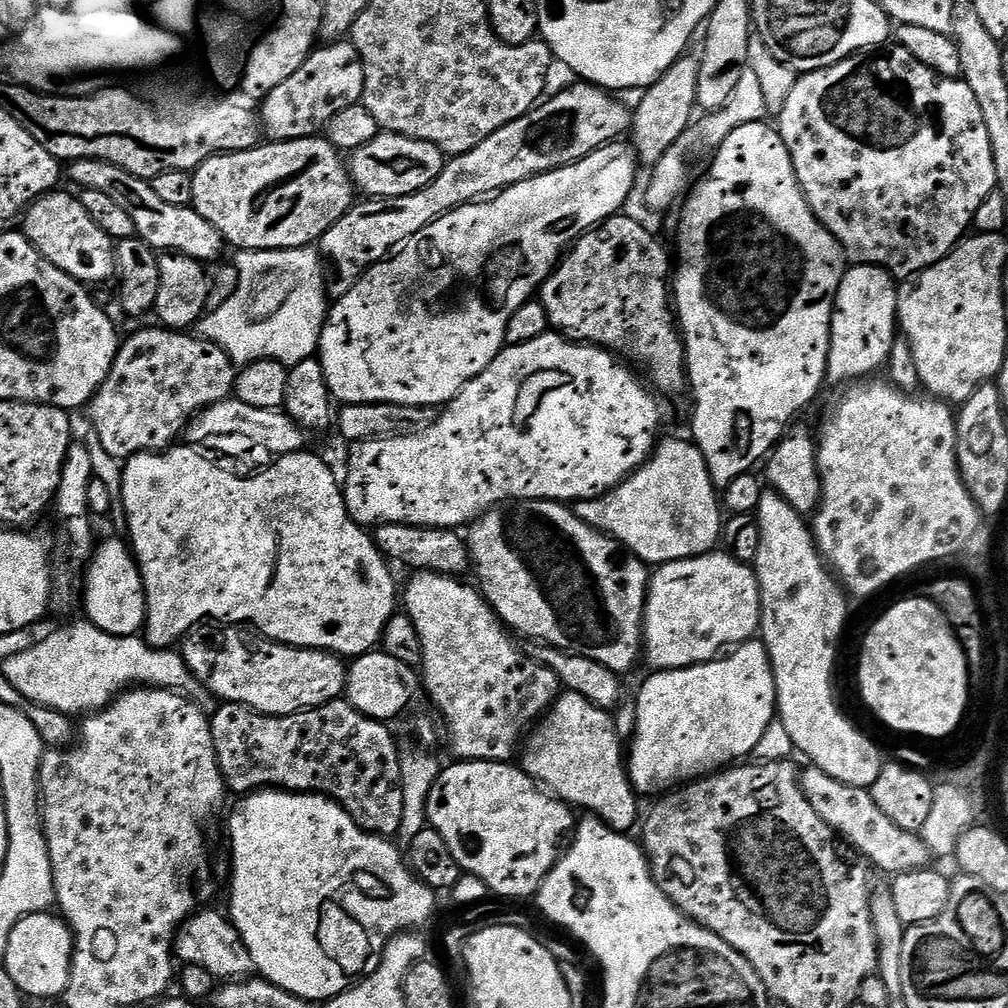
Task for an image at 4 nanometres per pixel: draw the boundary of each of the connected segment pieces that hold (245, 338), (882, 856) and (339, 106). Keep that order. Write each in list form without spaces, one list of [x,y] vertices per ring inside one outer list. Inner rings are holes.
[[[309,246],[273,252],[244,252],[242,258],[244,265],[239,265],[238,276],[262,276],[272,268],[296,272],[296,292],[292,292],[290,300],[246,300],[248,290],[237,283],[230,299],[201,319],[199,335],[217,344],[237,366],[247,366],[259,360],[276,360],[279,364],[291,366],[313,359],[320,346],[320,335],[330,307],[329,281],[326,279],[326,264],[321,253]]]
[[[808,766],[808,769],[800,772],[799,785],[810,806],[818,810],[818,818],[829,824],[837,837],[844,839],[845,836],[870,863],[877,864],[882,871],[891,874],[919,872],[931,865],[928,863],[933,863],[933,854],[924,839],[890,822],[890,818],[878,810],[878,802],[874,802],[869,789],[838,782],[838,778],[830,778],[830,774],[815,766]]]
[[[351,42],[332,44],[329,48],[320,46],[293,76],[264,98],[262,120],[276,142],[320,136],[336,113],[361,103],[363,95],[364,63],[356,47]]]

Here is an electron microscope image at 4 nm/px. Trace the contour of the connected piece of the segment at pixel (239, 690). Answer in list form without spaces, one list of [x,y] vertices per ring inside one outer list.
[[[200,626],[183,641],[182,659],[185,669],[190,673],[190,676],[192,672],[194,679],[198,680],[204,687],[209,688],[217,696],[217,701],[229,704],[245,704],[247,708],[253,708],[254,711],[261,712],[267,716],[289,716],[295,712],[307,712],[309,708],[320,708],[323,704],[328,704],[332,700],[339,700],[345,695],[348,683],[348,668],[341,657],[330,652],[321,652],[318,648],[291,648],[288,644],[278,644],[276,641],[267,638],[251,640],[244,632],[247,631],[241,630],[236,626]]]

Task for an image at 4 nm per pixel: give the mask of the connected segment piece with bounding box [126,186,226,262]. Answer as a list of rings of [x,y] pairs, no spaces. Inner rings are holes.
[[[140,186],[136,193],[129,200],[126,200],[126,207],[130,218],[134,218],[137,237],[149,248],[160,254],[175,254],[178,256],[189,256],[201,262],[216,260],[220,256],[220,251],[226,248],[226,241],[206,218],[202,218],[196,213],[195,208],[185,206],[185,208],[175,208],[172,204],[167,204],[158,193],[155,187]]]

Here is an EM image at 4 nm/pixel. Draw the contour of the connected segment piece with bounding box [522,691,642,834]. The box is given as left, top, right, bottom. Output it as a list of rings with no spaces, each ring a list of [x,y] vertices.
[[[565,691],[531,729],[532,737],[530,732],[523,741],[522,767],[526,775],[543,785],[556,799],[577,809],[589,808],[595,819],[603,820],[615,832],[628,834],[635,824],[637,827],[642,808],[640,812],[636,805],[638,796],[628,779],[626,752],[620,749],[616,724],[608,716],[611,715],[605,709],[594,706],[582,698],[582,694]]]

